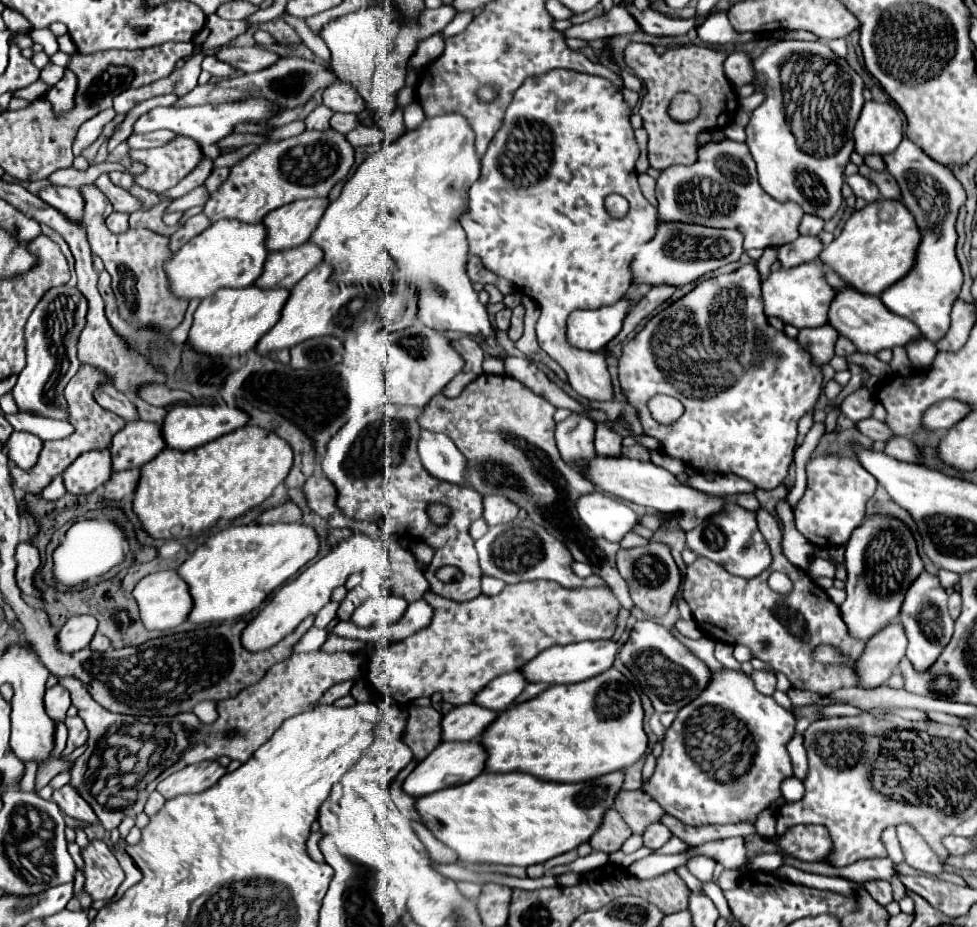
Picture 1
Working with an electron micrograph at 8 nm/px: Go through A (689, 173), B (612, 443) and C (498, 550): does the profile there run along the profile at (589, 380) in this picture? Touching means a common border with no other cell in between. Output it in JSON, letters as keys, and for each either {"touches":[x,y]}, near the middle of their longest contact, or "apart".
{"A":{"touches":[657,214]},"B":"apart","C":"apart"}

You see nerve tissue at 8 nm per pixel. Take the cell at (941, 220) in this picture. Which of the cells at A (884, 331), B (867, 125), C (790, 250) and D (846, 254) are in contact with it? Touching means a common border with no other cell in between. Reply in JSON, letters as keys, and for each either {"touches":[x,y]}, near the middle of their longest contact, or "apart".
{"A":{"touches":[901,316]},"B":{"touches":[894,149]},"C":"apart","D":{"touches":[917,247]}}

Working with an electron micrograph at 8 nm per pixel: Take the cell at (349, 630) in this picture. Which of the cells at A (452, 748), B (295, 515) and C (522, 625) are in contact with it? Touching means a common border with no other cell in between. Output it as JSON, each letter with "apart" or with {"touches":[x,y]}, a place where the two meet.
{"A":"apart","B":"apart","C":{"touches":[423,627]}}

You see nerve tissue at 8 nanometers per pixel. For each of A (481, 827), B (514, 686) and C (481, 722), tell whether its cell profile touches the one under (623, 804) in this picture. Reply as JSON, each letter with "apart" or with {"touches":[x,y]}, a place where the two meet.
{"A":{"touches":[616,796]},"B":"apart","C":"apart"}

